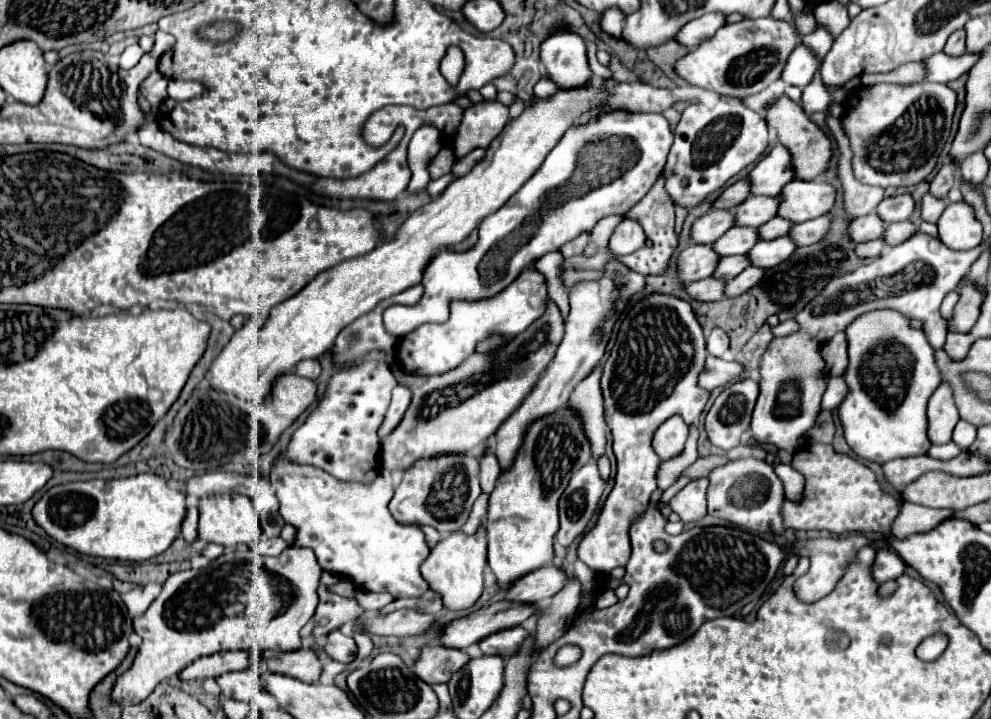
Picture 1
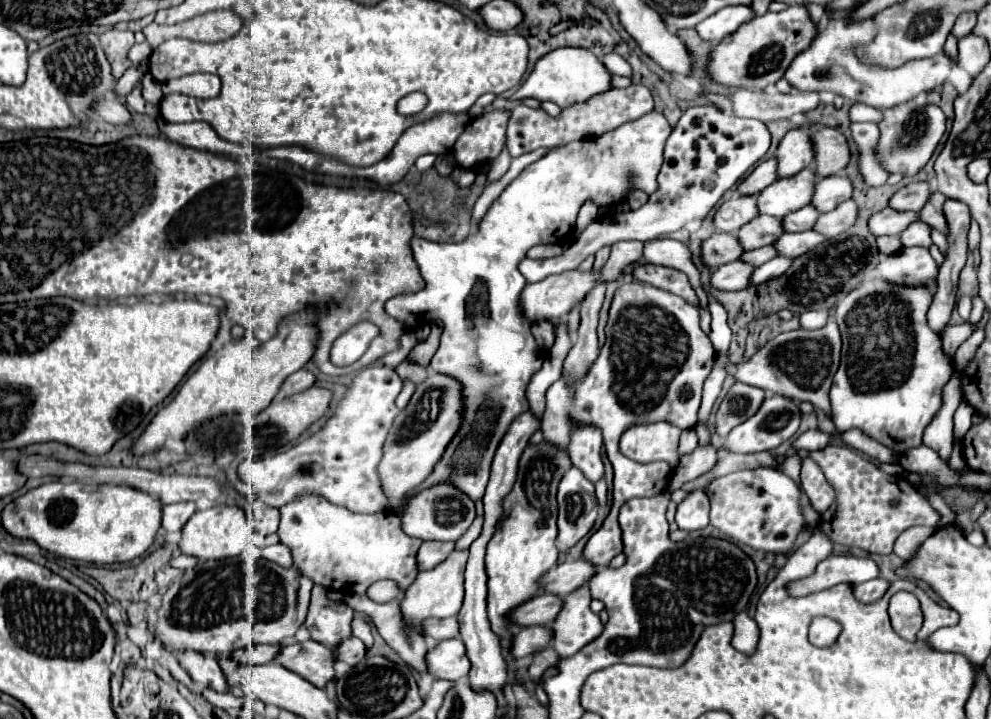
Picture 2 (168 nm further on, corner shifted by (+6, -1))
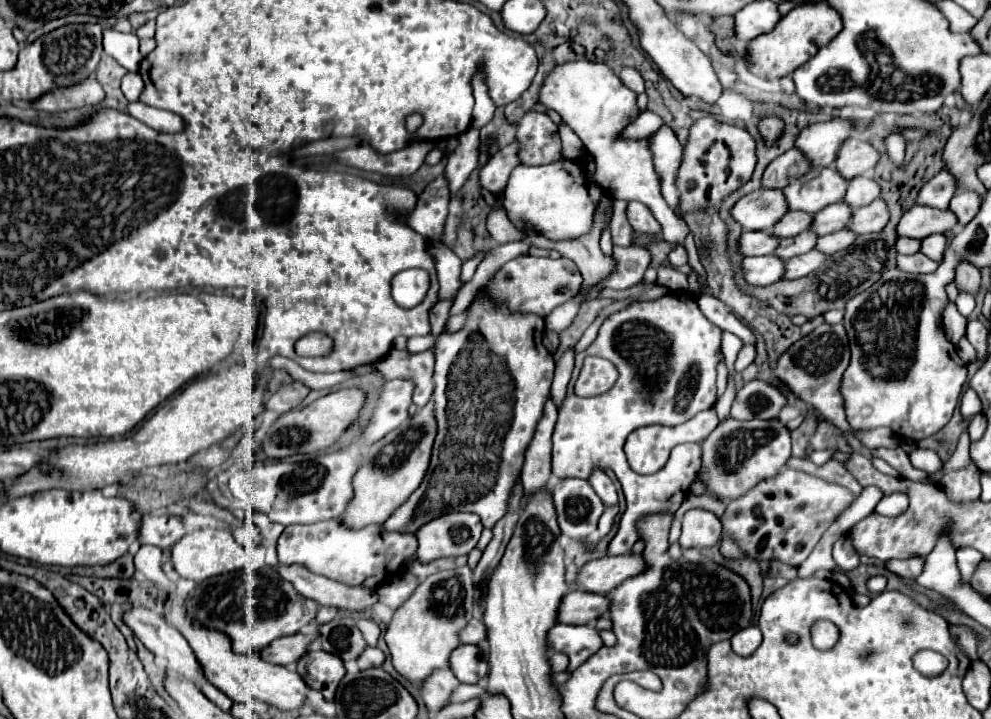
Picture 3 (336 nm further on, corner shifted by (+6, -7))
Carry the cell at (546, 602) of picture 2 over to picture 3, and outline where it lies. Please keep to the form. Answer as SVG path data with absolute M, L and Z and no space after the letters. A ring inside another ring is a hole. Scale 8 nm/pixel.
M587 591L567 593L567 597L563 597L563 605L559 607L559 623L585 625L589 621L603 617L609 611L609 605L611 599L607 595Z

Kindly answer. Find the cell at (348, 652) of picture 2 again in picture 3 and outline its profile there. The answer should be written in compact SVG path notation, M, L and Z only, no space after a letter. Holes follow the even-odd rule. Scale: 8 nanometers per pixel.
M367 647L363 657L359 657L359 667L361 669L371 669L371 667L381 667L385 661L385 653L377 647Z

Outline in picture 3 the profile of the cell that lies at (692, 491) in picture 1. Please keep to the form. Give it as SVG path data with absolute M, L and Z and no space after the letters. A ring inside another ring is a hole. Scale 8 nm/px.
M689 509L683 517L683 533L679 545L683 549L705 549L721 541L721 521L705 509Z

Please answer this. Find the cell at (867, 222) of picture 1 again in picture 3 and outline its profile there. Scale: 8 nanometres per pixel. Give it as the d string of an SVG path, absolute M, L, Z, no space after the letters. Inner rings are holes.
M915 205L911 207L899 221L899 237L915 237L915 239L925 239L933 233L947 233L953 231L957 225L955 213L925 207L925 205Z

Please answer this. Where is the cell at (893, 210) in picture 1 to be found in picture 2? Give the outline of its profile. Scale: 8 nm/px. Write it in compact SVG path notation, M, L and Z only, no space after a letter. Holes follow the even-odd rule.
M909 183L889 199L889 207L895 211L915 211L917 213L927 201L929 193L931 193L929 183Z

